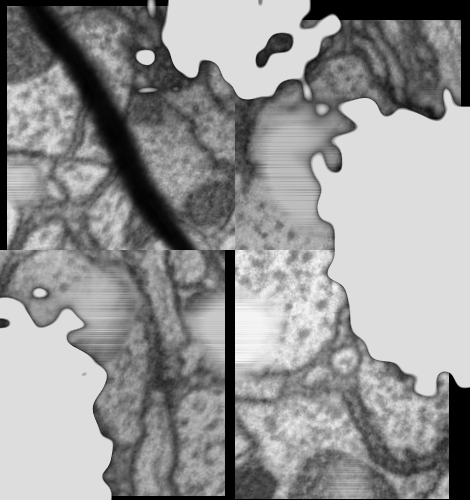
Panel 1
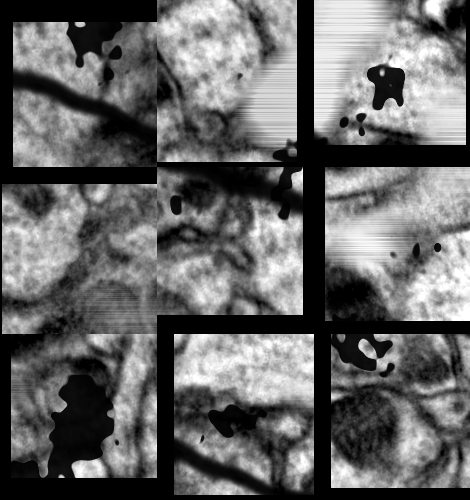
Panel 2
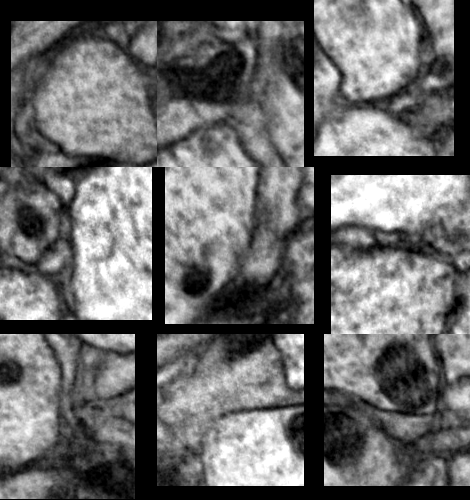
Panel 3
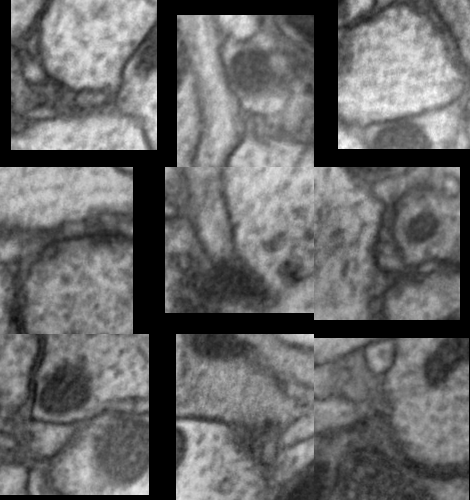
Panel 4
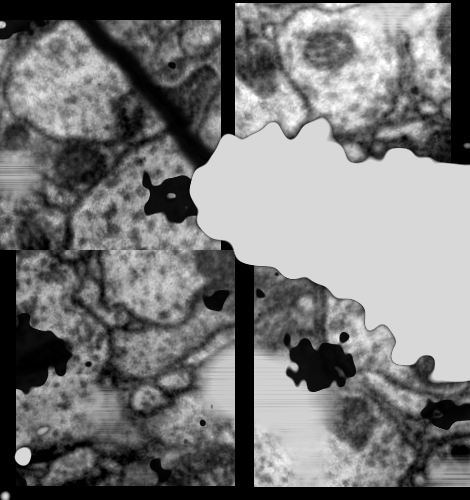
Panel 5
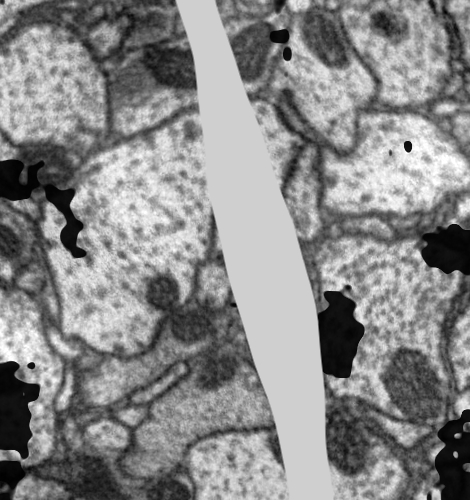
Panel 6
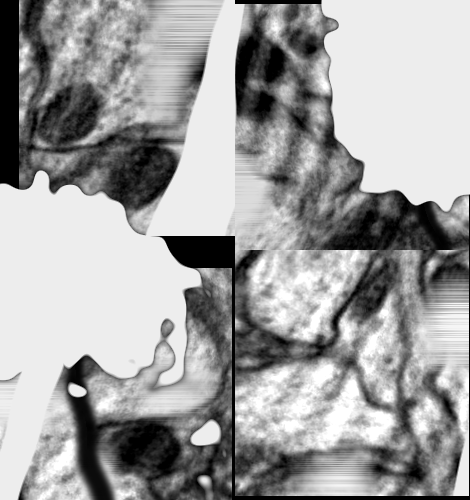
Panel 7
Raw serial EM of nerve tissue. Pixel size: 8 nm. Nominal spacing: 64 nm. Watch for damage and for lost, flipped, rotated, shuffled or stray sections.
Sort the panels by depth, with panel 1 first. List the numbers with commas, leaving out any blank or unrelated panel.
1, 2, 4, 7, 3, 6, 5

